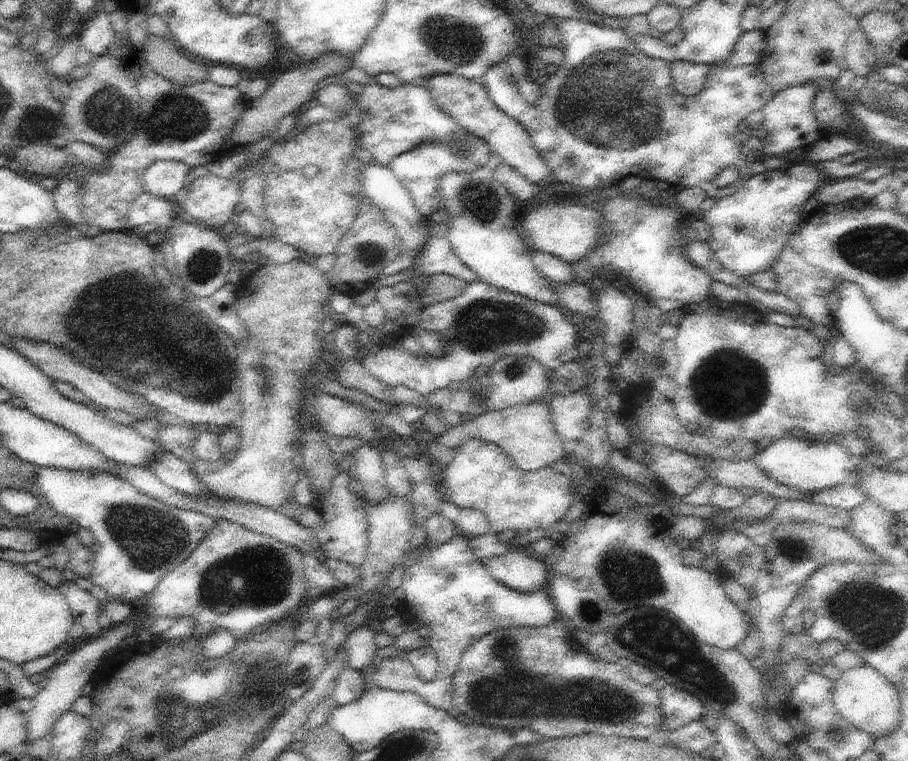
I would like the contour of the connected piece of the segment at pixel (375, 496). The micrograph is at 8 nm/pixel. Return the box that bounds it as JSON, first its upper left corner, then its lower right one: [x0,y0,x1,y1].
[353,444,389,504]

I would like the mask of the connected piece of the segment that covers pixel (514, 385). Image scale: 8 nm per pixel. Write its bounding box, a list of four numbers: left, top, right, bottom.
[485,356,549,412]

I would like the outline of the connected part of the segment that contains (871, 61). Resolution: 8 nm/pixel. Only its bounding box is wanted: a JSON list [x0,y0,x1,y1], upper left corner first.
[845,28,877,78]

